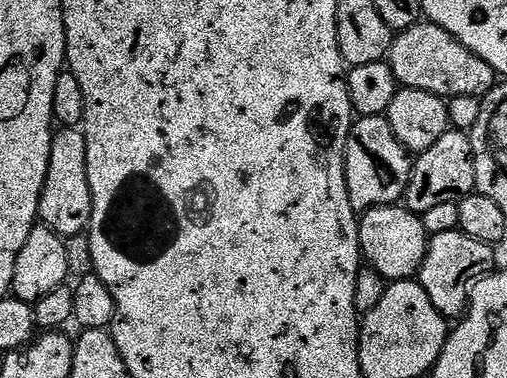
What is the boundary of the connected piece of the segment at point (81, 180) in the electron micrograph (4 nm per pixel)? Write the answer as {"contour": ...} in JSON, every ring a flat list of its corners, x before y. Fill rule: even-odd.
{"contour":[[61,128,51,140,51,160,47,164,47,180,39,200,37,213,40,221,63,239,86,233,89,229,93,197,87,180,87,140,77,128]]}

